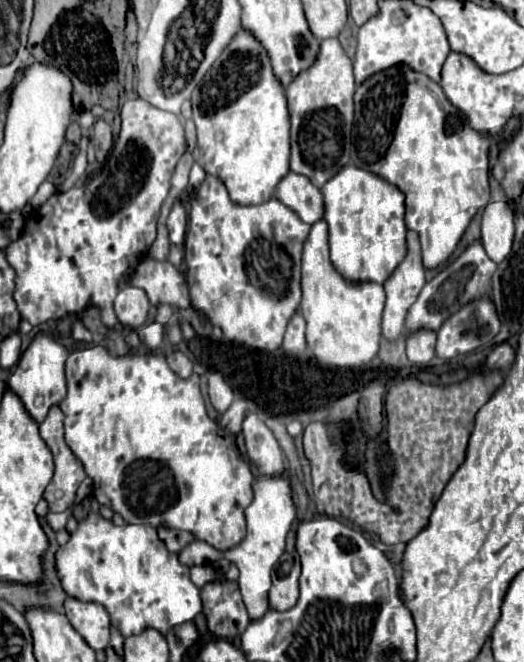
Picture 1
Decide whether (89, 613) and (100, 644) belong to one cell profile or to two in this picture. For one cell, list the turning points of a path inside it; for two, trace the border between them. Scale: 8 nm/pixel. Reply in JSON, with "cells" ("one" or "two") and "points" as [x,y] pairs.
{"cells":"one","points":[[95,626]]}

